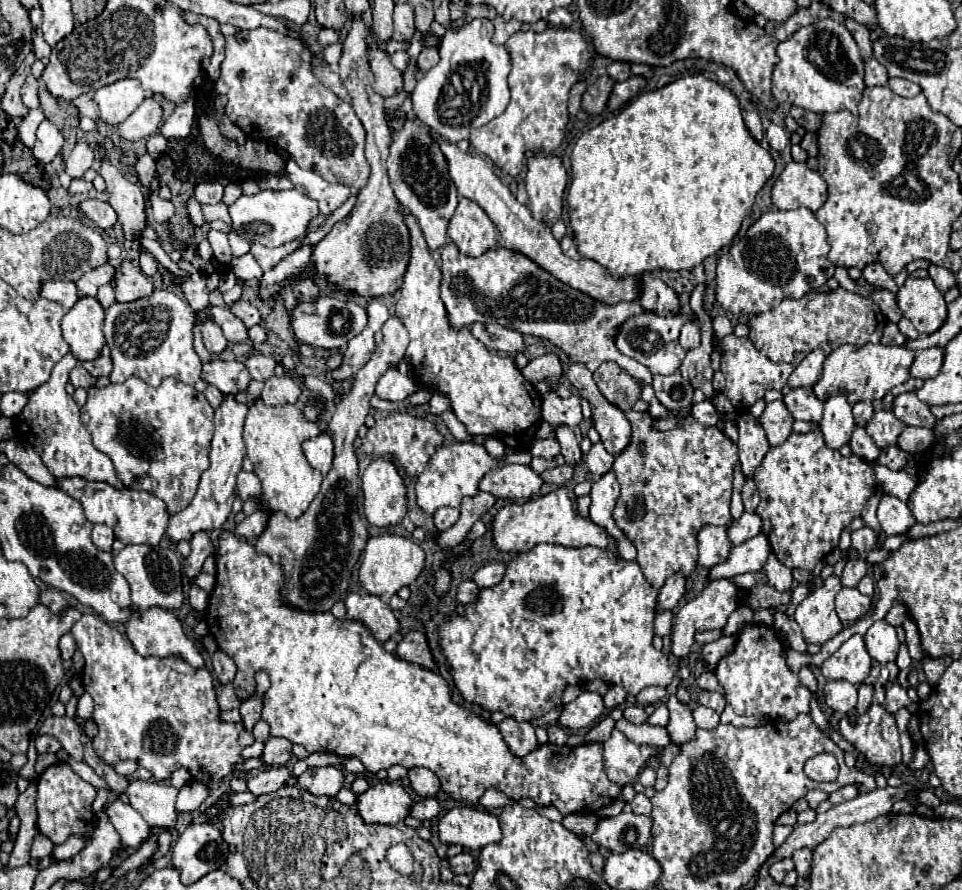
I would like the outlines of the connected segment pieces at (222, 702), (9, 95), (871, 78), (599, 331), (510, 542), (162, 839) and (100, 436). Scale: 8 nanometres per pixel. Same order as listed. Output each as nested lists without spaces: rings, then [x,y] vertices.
[[[228,683],[228,685],[222,687],[222,691],[220,691],[220,695],[218,695],[218,705],[220,705],[222,711],[238,709],[240,699],[236,697],[236,693],[234,693],[234,685],[232,685],[232,683]]]
[[[29,53],[22,65],[16,73],[14,73],[10,85],[6,87],[6,93],[4,93],[4,99],[2,99],[2,109],[4,109],[12,119],[24,119],[24,117],[28,115],[28,107],[22,105],[20,90],[24,79],[30,74],[31,66],[35,60],[34,53]]]
[[[870,59],[864,63],[864,85],[874,87],[874,85],[886,85],[888,73],[884,65],[878,65],[878,61]]]
[[[454,243],[442,247],[442,301],[448,309],[450,323],[456,329],[464,325],[470,327],[476,321],[494,321],[522,335],[548,339],[560,347],[572,359],[572,363],[582,363],[590,371],[596,371],[602,361],[616,361],[632,377],[642,381],[642,399],[650,403],[650,415],[658,419],[674,417],[674,413],[654,397],[650,369],[622,355],[614,345],[618,325],[622,325],[626,317],[642,313],[638,301],[622,301],[616,307],[604,305],[558,281],[546,269],[518,251],[496,247],[480,257],[468,257],[462,255]]]
[[[558,487],[550,491],[548,495],[542,495],[538,499],[530,499],[522,505],[510,503],[498,509],[498,513],[492,519],[492,539],[494,547],[500,551],[530,551],[538,543],[556,543],[564,547],[600,547],[604,549],[608,545],[606,529],[594,525],[590,519],[584,519],[576,511],[576,497],[570,489]]]
[[[164,829],[164,831],[160,833],[160,837],[158,837],[158,851],[154,853],[154,857],[160,859],[160,857],[170,849],[170,843],[172,843],[172,833],[170,833],[168,829]]]
[[[130,377],[122,383],[114,383],[114,385],[108,385],[108,387],[92,387],[88,391],[88,401],[84,407],[80,407],[80,419],[82,419],[82,425],[90,431],[92,439],[94,439],[94,447],[100,449],[102,453],[106,453],[112,463],[114,463],[114,469],[116,469],[116,475],[118,479],[128,487],[128,489],[144,489],[156,497],[160,497],[166,505],[168,505],[168,511],[170,515],[174,515],[176,511],[182,511],[184,507],[190,505],[192,497],[196,495],[196,489],[198,489],[198,481],[200,481],[200,475],[210,467],[210,461],[208,461],[208,453],[210,453],[210,437],[214,433],[214,409],[210,407],[210,403],[206,401],[204,393],[198,393],[192,385],[186,385],[174,377],[168,377],[162,381],[160,387],[150,387],[146,385],[142,379],[138,377]]]

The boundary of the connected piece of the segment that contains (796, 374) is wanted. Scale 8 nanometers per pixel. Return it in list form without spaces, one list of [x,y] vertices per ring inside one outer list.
[[[820,349],[810,351],[802,363],[792,371],[792,375],[788,377],[788,385],[790,387],[812,387],[820,373],[822,373],[822,365],[824,365],[824,353]]]

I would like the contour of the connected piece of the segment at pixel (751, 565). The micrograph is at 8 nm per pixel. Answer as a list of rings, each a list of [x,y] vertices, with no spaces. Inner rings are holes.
[[[760,533],[758,537],[752,537],[750,541],[744,541],[738,547],[732,547],[726,561],[714,565],[708,571],[708,581],[714,579],[732,579],[740,573],[756,573],[762,571],[766,559],[770,553],[770,543],[766,541],[766,535]]]

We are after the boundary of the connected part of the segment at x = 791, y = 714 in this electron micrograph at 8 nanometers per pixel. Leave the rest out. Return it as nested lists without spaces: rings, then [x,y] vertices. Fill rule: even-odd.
[[[746,625],[738,633],[732,653],[718,663],[716,677],[724,689],[726,701],[738,715],[766,715],[774,721],[792,721],[798,713],[810,711],[810,691],[804,689],[798,675],[788,669],[786,651],[774,627]]]

